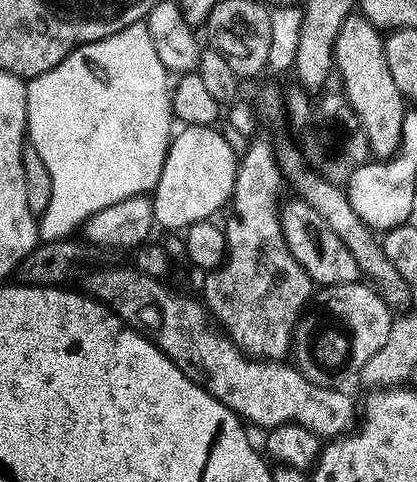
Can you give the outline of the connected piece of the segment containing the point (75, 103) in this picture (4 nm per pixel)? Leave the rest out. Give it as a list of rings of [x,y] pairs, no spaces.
[[[137,21],[110,37],[89,41],[68,53],[51,71],[32,78],[26,84],[27,141],[39,151],[39,159],[51,174],[51,203],[39,215],[42,242],[63,241],[74,236],[85,220],[111,203],[128,197],[152,194],[159,183],[168,153],[171,130],[175,125],[171,100],[171,77],[155,55],[155,43],[149,38],[149,26]]]

